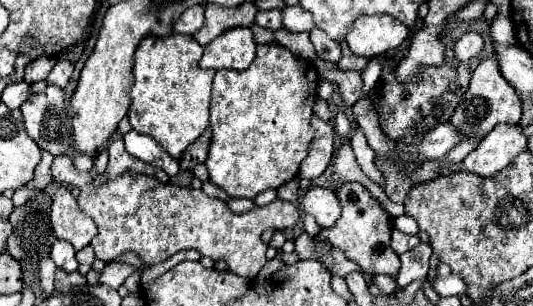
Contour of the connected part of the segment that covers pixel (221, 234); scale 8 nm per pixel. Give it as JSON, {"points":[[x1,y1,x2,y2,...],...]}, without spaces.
{"points":[[65,155,53,161,51,171,61,185,79,187,81,193,77,203,99,227,91,247,95,249,95,257,103,263,113,263,125,253,135,253,145,267,151,267,177,251,195,249,213,261,225,261,231,273,255,279,259,269,267,263,267,245,261,241,263,231,287,229,299,219,299,209,281,199,265,207,253,207,249,213,235,215,229,211,227,203,207,197,201,189,165,185,155,177,139,173,123,173,105,185,93,185,93,177,77,171]]}

